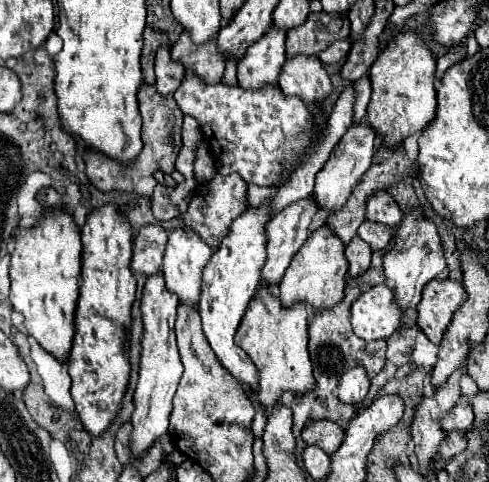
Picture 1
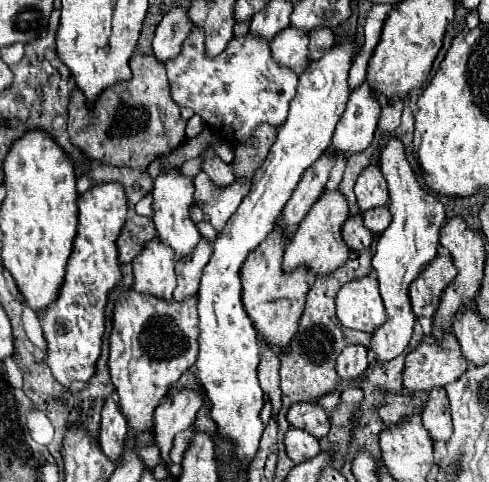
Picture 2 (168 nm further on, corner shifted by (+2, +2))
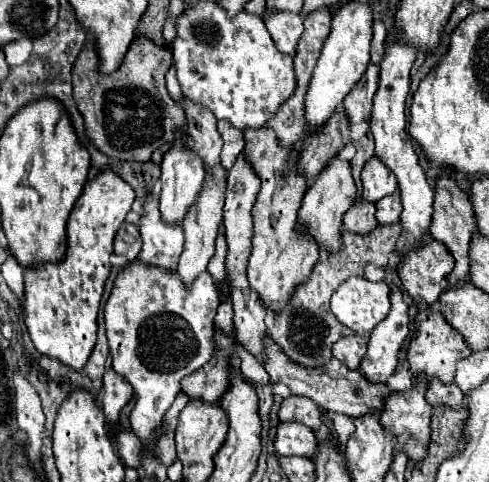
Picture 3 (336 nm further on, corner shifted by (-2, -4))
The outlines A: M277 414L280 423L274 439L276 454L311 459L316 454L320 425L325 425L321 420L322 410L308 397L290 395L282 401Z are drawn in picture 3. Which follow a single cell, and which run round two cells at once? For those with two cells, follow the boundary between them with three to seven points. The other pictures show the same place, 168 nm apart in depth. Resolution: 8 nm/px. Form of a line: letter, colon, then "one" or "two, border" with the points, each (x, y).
A: two, border (280, 421), (287, 420), (303, 423), (317, 433)

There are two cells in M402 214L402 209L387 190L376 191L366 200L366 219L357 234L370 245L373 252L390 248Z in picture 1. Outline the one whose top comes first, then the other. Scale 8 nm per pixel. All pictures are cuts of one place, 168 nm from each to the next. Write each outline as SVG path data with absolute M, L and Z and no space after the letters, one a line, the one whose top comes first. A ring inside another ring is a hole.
M379 190L366 200L366 219L396 228L403 211L387 190Z
M365 219L357 231L358 236L370 245L372 251L390 248L395 228Z

